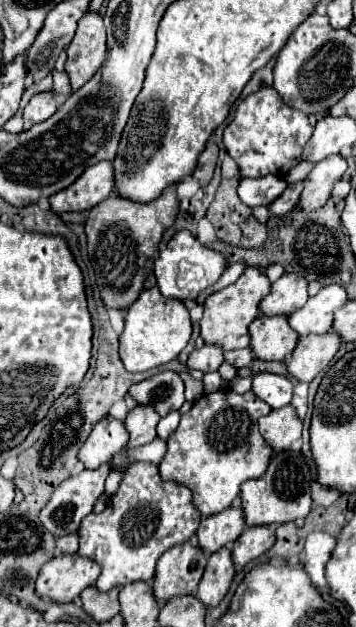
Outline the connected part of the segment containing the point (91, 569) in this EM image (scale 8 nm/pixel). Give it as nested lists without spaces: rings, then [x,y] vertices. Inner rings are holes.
[[[59,554],[41,568],[35,590],[55,602],[73,602],[87,586],[97,582],[99,574],[101,566],[93,558]]]

